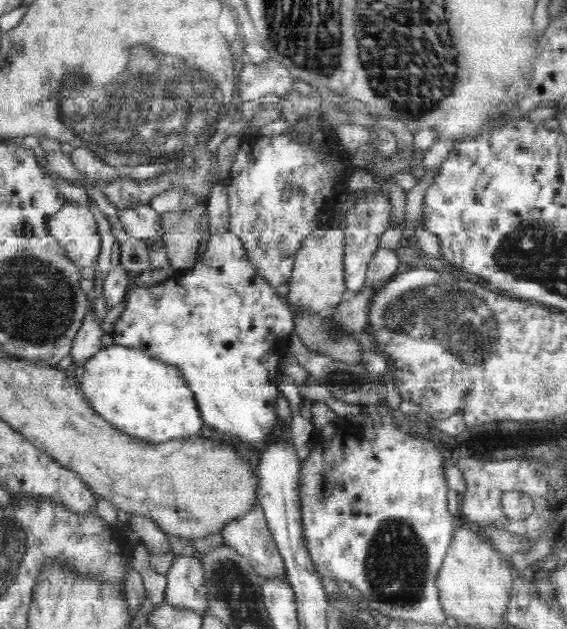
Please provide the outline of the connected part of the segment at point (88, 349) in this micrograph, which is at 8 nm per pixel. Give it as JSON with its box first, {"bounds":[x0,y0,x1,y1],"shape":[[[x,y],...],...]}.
{"bounds":[71,295,105,370],"shape":[[[93,295],[89,297],[90,310],[85,315],[84,325],[80,327],[71,347],[72,362],[79,370],[82,370],[82,366],[79,366],[80,363],[86,363],[98,350],[105,347],[100,340],[105,332],[91,311],[91,303],[94,303],[92,298]]]}

